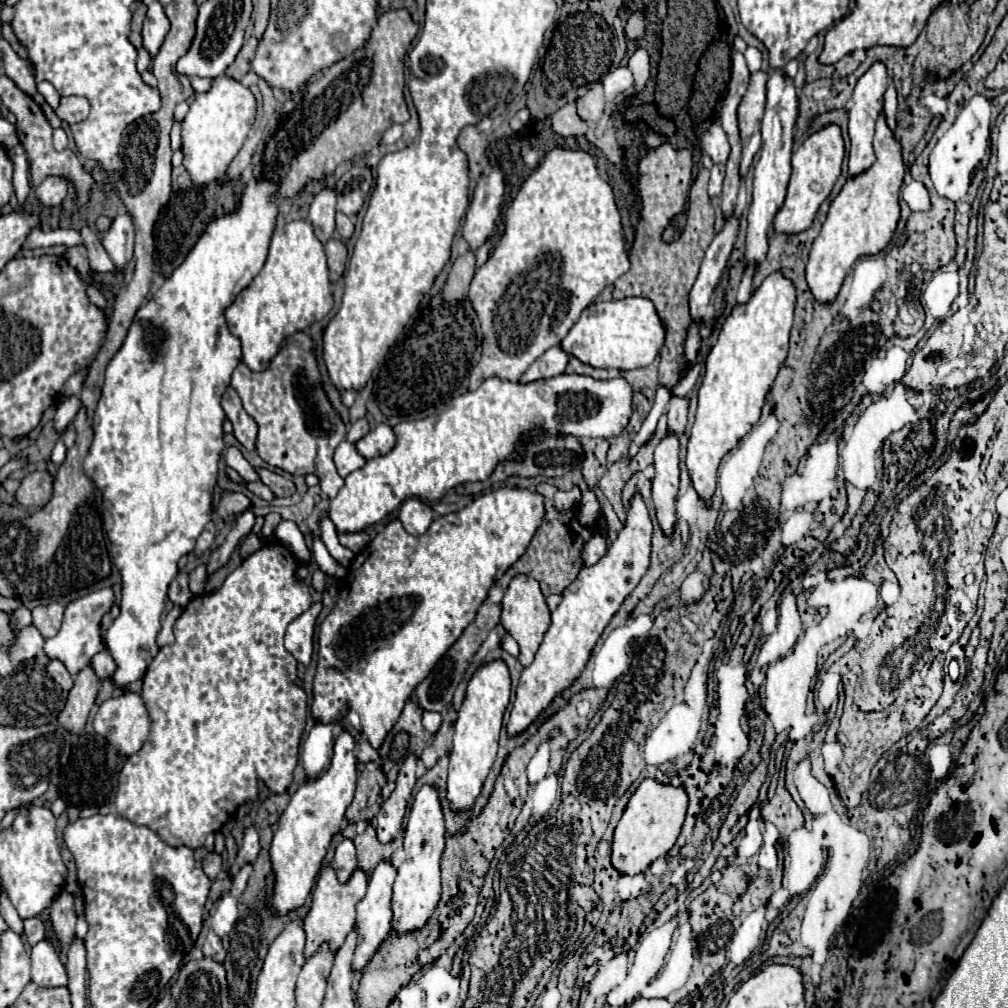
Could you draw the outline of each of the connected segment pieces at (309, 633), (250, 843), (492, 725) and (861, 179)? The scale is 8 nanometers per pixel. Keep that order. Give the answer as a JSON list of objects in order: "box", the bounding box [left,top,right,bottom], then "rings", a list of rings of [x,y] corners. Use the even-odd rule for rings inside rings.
[{"box":[285,604,321,664],"rings":[[[313,604],[305,614],[301,614],[297,620],[293,620],[285,634],[285,648],[287,652],[301,664],[311,662],[313,654],[313,630],[315,630],[315,618],[321,612],[321,604]]]},{"box":[229,826,260,876],"rings":[[[250,826],[244,832],[243,843],[235,862],[231,868],[229,868],[229,874],[235,876],[241,868],[247,862],[253,862],[259,853],[260,843],[259,843],[259,834],[255,826]]]},{"box":[447,660,511,812],"rings":[[[501,660],[483,664],[475,676],[469,680],[465,702],[459,710],[459,718],[455,722],[453,748],[449,754],[449,776],[447,776],[447,800],[451,812],[469,812],[483,788],[487,774],[497,756],[497,740],[503,726],[503,714],[509,704],[511,680],[509,670]]]},{"box":[807,114,905,304],"rings":[[[883,114],[877,120],[875,132],[875,164],[855,176],[849,178],[839,192],[839,196],[831,202],[827,220],[811,248],[811,256],[807,262],[807,284],[819,304],[831,304],[839,294],[839,288],[849,274],[851,266],[859,256],[875,256],[879,254],[893,238],[899,220],[899,188],[903,184],[905,164],[901,158],[901,144],[893,138],[889,126],[883,120]]]}]

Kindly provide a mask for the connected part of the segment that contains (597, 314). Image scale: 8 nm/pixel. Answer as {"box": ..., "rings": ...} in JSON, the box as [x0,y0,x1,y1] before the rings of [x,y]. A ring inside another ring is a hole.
{"box":[561,298,665,370],"rings":[[[623,298],[591,304],[563,338],[561,346],[571,356],[595,368],[635,370],[649,366],[665,344],[665,326],[649,298]]]}

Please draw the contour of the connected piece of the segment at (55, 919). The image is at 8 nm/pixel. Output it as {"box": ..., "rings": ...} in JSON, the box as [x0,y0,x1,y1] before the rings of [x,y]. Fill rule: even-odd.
{"box":[49,890,77,962],"rings":[[[61,890],[61,894],[53,900],[49,910],[53,932],[61,944],[61,960],[67,962],[67,946],[75,936],[75,920],[77,920],[73,910],[73,896],[67,890]]]}

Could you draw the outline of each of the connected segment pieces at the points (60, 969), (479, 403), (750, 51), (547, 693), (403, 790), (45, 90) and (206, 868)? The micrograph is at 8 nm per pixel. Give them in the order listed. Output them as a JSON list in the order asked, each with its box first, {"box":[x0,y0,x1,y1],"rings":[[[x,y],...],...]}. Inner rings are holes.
[{"box":[31,940,67,988],"rings":[[[45,940],[33,946],[31,950],[31,982],[41,988],[67,986],[67,972],[59,954]]]},{"box":[329,374,633,534],"rings":[[[559,374],[535,382],[509,382],[499,376],[487,378],[477,390],[456,396],[438,406],[433,416],[423,420],[411,420],[397,424],[393,430],[397,434],[395,448],[379,458],[369,460],[361,470],[345,478],[345,486],[329,504],[329,520],[335,524],[339,534],[355,534],[371,524],[381,522],[399,504],[407,498],[419,498],[435,502],[447,494],[447,490],[475,480],[487,480],[495,466],[507,460],[521,460],[521,454],[515,450],[519,438],[533,428],[543,428],[551,436],[567,438],[615,438],[621,436],[633,416],[633,388],[625,378],[613,380],[595,380],[581,374]]]},{"box":[745,48,763,72],"rings":[[[747,48],[745,50],[745,58],[747,58],[747,66],[749,66],[749,72],[757,72],[761,68],[761,62],[763,62],[763,54],[757,50],[757,48]]]},{"box":[507,496,653,736],"rings":[[[635,496],[627,512],[627,524],[619,532],[617,540],[609,546],[607,554],[595,566],[583,566],[579,570],[573,584],[563,592],[563,602],[557,606],[557,610],[553,610],[551,626],[535,654],[535,660],[521,672],[517,698],[507,722],[509,736],[525,732],[529,724],[533,724],[537,716],[581,676],[581,670],[585,668],[601,632],[649,570],[651,536],[653,526],[647,514],[647,506],[641,496]]]},{"box":[377,756,417,844],"rings":[[[407,756],[399,770],[395,792],[381,804],[381,810],[377,814],[377,838],[383,844],[395,840],[403,830],[407,800],[411,798],[415,786],[415,766],[417,766],[417,758]]]},{"box":[37,80,61,110],"rings":[[[45,80],[45,82],[39,82],[39,84],[37,84],[37,90],[39,90],[39,94],[51,104],[53,110],[59,106],[59,98],[61,98],[61,96],[59,96],[59,92],[55,90],[55,86],[53,86],[51,82],[47,82],[47,80]]]},{"box":[203,852,223,880],"rings":[[[211,852],[211,854],[207,854],[207,856],[203,858],[203,872],[205,872],[211,880],[221,872],[221,868],[223,868],[223,858],[221,858],[221,854]]]}]

